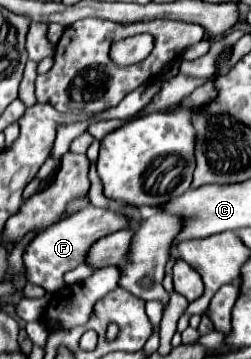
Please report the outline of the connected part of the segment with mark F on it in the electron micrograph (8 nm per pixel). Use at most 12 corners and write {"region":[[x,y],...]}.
{"region":[[88,205],[26,247],[28,281],[48,293],[86,263],[90,247],[130,227]]}

